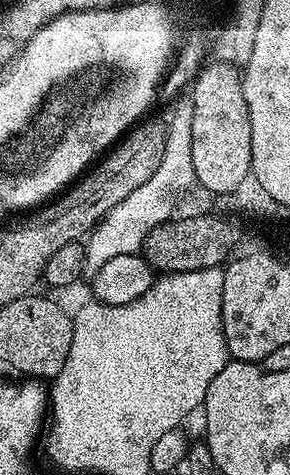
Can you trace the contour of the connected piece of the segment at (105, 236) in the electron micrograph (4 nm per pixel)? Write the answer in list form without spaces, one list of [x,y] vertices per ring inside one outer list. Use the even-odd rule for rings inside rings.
[[[183,99],[179,102],[184,107],[183,119],[177,120],[173,126],[167,127],[165,151],[157,171],[141,187],[137,187],[137,190],[133,191],[128,198],[123,199],[121,203],[113,207],[113,211],[107,213],[106,218],[99,222],[88,236],[84,250],[84,264],[88,270],[99,269],[116,255],[138,252],[144,246],[147,236],[156,227],[176,216],[175,208],[179,205],[179,196],[190,185],[196,184],[193,155],[189,148],[191,128],[193,127],[193,107],[190,100]]]

